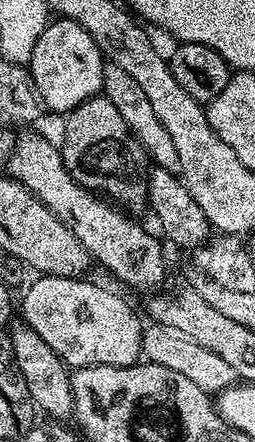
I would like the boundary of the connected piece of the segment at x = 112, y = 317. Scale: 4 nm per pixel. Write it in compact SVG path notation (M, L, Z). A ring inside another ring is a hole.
M39 275L34 285L25 289L26 301L21 301L20 316L29 324L52 350L62 358L63 364L71 369L87 368L90 364L107 364L127 368L129 364L139 363L142 356L142 333L144 324L138 321L136 313L130 309L126 300L121 300L114 292L101 288L98 284L89 284L86 280L78 280L74 276Z

